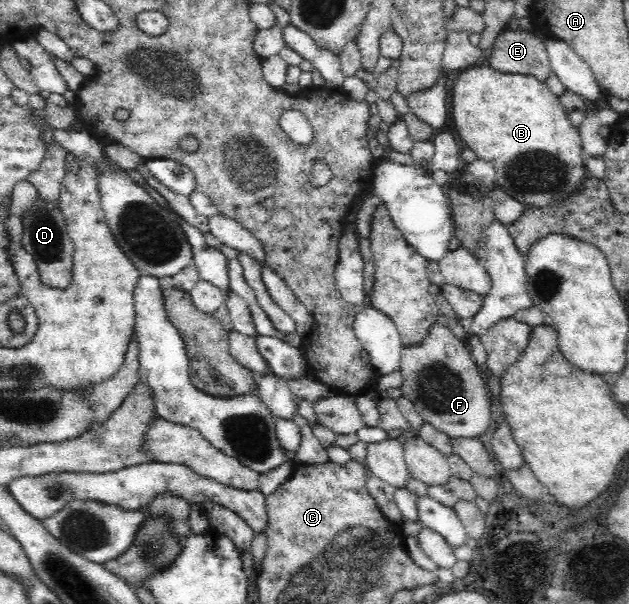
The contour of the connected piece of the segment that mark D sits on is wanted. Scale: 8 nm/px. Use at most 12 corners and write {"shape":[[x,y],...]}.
{"shape":[[37,194],[21,243],[50,291],[72,283],[73,241],[59,206]]}

